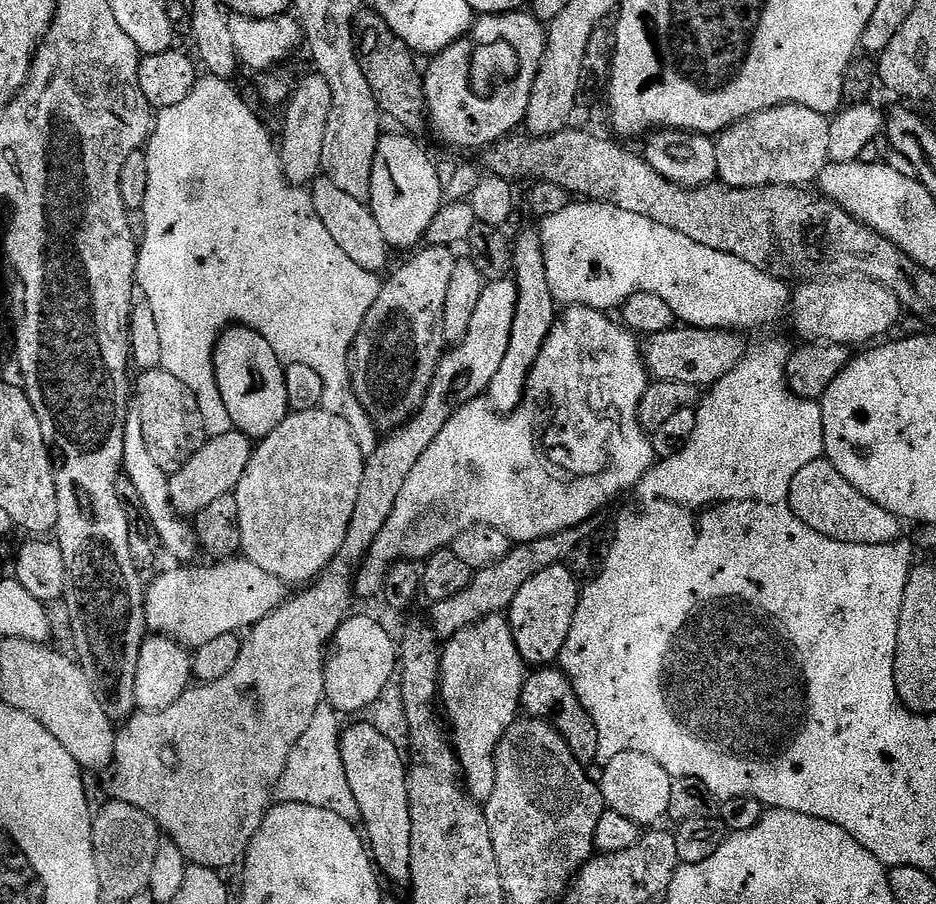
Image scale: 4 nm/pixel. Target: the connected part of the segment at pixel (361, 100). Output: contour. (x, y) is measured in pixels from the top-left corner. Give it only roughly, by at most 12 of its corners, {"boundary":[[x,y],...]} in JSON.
{"boundary":[[357,41],[306,44],[332,109],[320,166],[368,202],[382,109]]}

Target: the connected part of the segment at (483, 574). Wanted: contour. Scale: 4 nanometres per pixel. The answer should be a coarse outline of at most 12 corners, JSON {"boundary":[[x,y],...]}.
{"boundary":[[583,527],[516,544],[454,598],[431,605],[437,637],[503,613],[534,574],[568,562]]}

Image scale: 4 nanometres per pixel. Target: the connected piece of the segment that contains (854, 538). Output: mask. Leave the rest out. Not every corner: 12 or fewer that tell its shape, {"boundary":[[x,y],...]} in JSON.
{"boundary":[[826,458],[794,474],[788,505],[810,530],[894,544],[902,521]]}

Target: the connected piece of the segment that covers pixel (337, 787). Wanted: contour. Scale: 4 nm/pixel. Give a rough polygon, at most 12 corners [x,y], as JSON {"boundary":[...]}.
{"boundary":[[323,700],[289,754],[277,803],[362,822]]}

